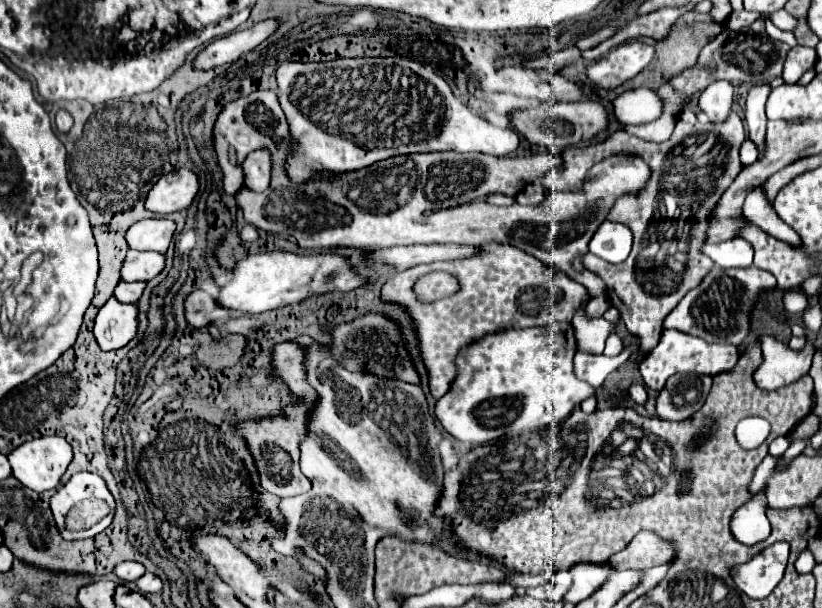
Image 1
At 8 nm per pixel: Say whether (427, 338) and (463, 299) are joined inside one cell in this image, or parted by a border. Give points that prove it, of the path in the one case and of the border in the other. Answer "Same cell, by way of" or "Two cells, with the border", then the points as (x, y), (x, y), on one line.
Same cell, by way of (446, 321)

